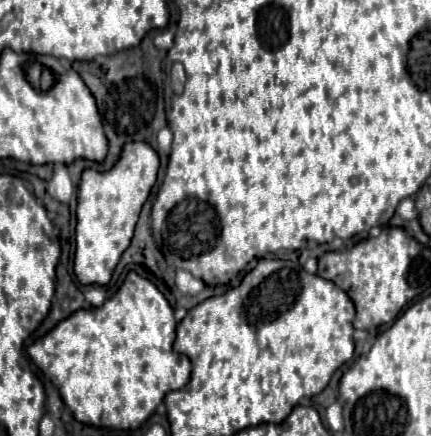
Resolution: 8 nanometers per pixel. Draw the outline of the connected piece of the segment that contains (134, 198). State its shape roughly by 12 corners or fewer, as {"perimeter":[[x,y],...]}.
{"perimeter":[[125,144],[79,184],[81,284],[109,284],[157,180],[159,156]]}

